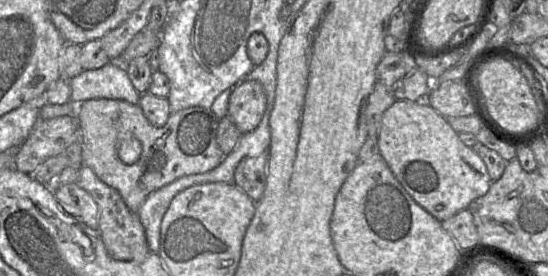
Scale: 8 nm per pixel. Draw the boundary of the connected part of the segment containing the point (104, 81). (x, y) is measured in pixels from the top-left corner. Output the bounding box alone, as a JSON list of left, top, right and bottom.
[70,61,141,104]

